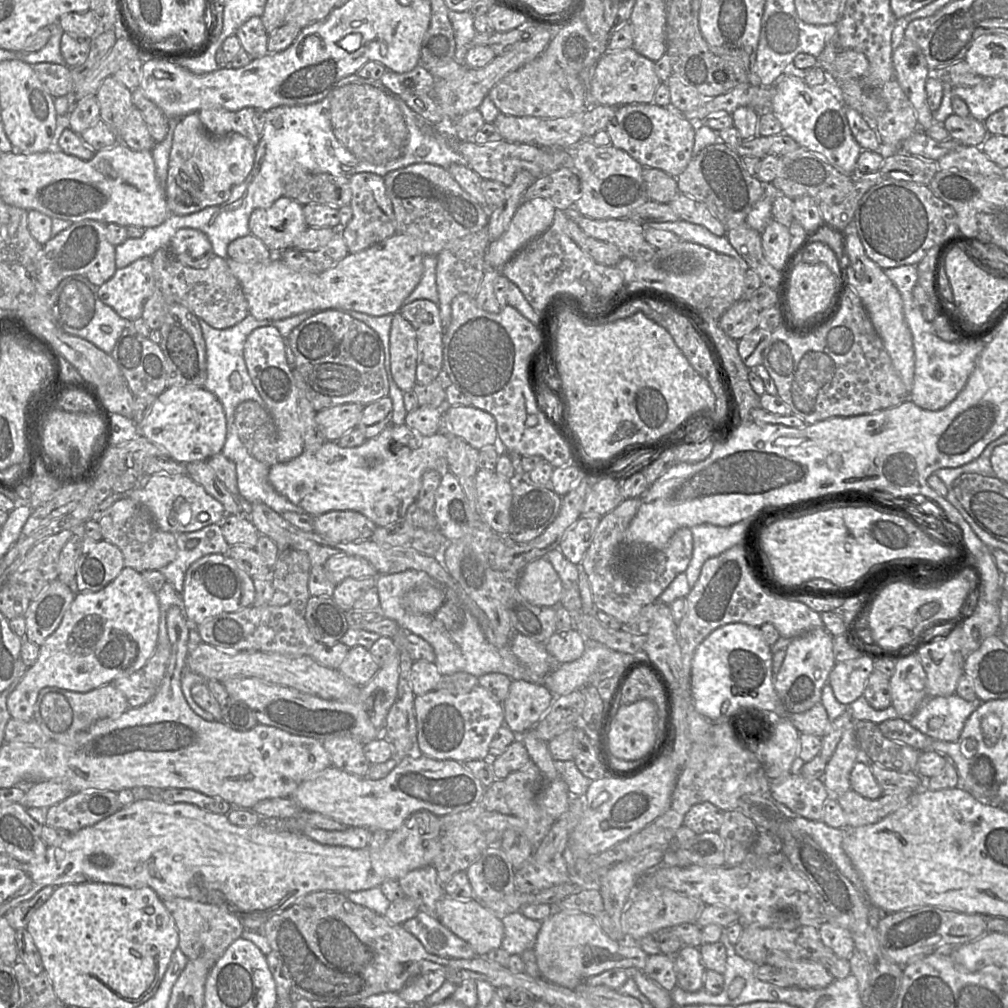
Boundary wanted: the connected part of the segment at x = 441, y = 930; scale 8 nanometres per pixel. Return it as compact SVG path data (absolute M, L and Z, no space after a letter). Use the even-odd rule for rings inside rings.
M423 908L402 926L422 943L428 953L457 959L471 959L478 956L466 941Z

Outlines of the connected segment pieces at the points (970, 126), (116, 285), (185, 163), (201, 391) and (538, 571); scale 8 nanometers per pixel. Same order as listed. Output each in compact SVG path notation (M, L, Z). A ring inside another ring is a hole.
M952 114L943 122L943 125L949 133L949 138L957 144L980 147L990 135L984 122L972 116L961 117Z
M146 257L117 269L109 280L98 287L97 294L119 316L133 322L141 318L144 303L154 290L152 261Z
M197 113L181 117L174 128L164 185L171 214L188 215L226 202L232 190L250 174L255 162L256 145L238 133L223 137L210 135Z
M172 386L156 397L151 410L138 424L139 435L165 451L173 460L187 464L207 461L221 452L227 435L227 423L218 398L200 386Z
M541 557L529 562L520 572L517 591L533 605L557 606L563 583L552 564Z

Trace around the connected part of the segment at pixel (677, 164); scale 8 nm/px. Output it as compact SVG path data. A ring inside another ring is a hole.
M627 104L617 107L605 131L611 145L627 152L643 167L660 169L673 177L680 175L693 157L696 125L671 106Z

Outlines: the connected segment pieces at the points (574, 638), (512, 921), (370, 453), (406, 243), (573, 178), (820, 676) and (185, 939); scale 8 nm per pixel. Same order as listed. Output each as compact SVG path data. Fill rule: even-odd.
M574 629L555 633L544 644L557 664L577 660L586 649L584 637Z
M519 911L502 918L504 937L500 948L510 955L521 954L525 950L533 950L542 921L525 917Z
M405 424L389 425L378 436L367 439L357 447L344 448L336 442L327 441L317 450L305 450L290 461L270 466L268 478L276 492L311 516L316 517L330 511L352 510L363 514L376 526L386 527L404 520L408 507L416 501L425 472L448 472L446 455L449 441L450 436L441 431L424 436Z
M395 234L355 254L349 254L337 265L321 273L305 273L285 265L277 257L263 262L228 260L233 275L242 285L249 304L249 312L258 320L280 320L306 311L356 311L370 316L393 315L402 308L406 298L419 284L424 272L424 259L416 238Z
M571 166L540 176L526 189L522 202L534 198L549 200L557 210L573 208L579 198L580 182L577 172Z
M815 628L793 638L785 650L783 663L773 686L789 714L802 713L820 703L823 687L836 661L832 652L833 637L824 628Z
M184 898L165 899L163 901L175 921L179 936L178 949L189 960L207 954L209 959L214 959L216 962L246 930L242 924L242 918L217 905Z

